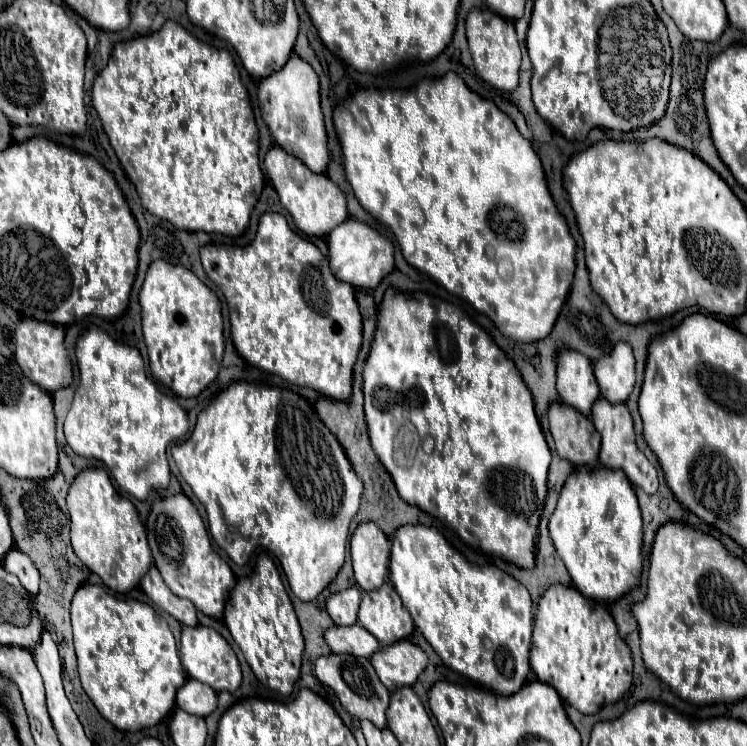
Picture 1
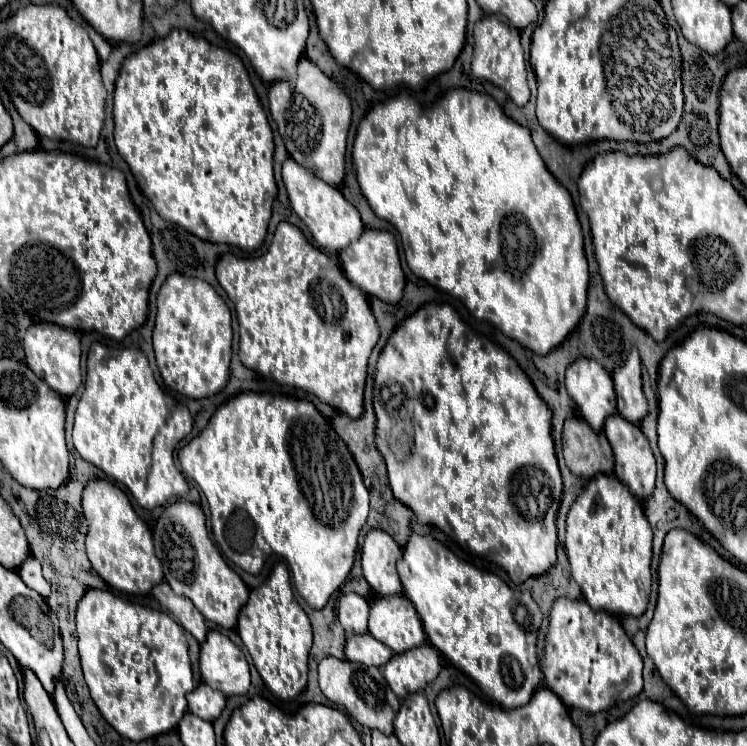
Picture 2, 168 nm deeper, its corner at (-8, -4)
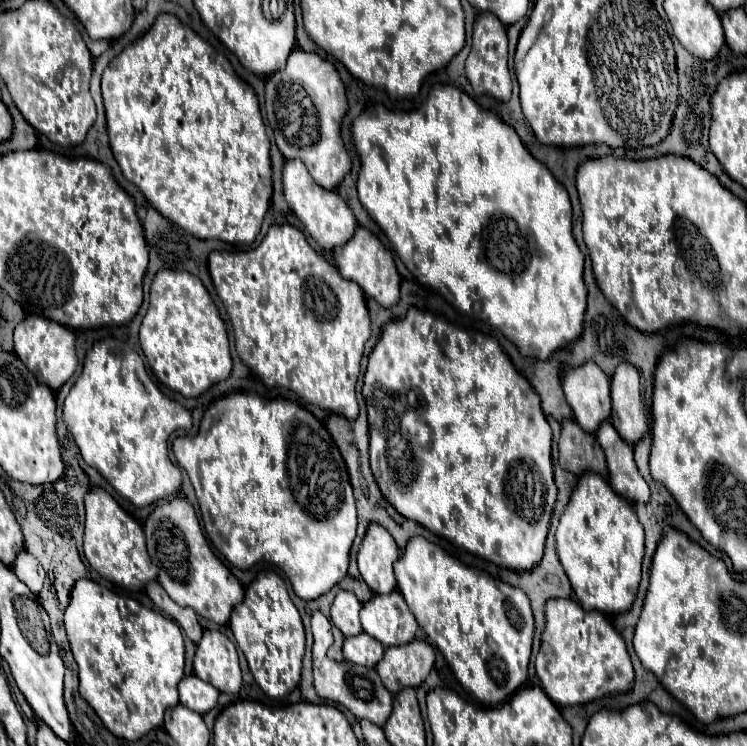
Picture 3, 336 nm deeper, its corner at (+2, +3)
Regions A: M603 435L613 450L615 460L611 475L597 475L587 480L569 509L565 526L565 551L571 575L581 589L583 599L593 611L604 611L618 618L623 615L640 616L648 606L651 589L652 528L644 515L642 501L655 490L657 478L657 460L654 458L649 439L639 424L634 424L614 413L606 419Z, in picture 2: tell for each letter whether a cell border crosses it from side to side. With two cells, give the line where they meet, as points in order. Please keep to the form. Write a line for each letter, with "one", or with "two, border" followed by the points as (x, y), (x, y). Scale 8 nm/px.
A: two, border (612, 474), (628, 488), (641, 502)

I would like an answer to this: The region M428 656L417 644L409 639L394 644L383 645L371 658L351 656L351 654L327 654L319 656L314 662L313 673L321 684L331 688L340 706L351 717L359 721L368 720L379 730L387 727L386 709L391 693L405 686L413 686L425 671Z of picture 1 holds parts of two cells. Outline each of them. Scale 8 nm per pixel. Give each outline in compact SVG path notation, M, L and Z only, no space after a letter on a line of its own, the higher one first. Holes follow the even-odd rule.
M409 639L383 645L369 658L380 682L391 693L405 686L413 686L425 671L428 656Z
M330 653L317 658L314 662L313 673L321 684L331 688L340 706L351 717L359 721L368 720L379 730L387 727L385 713L390 703L391 692L380 682L368 658Z

